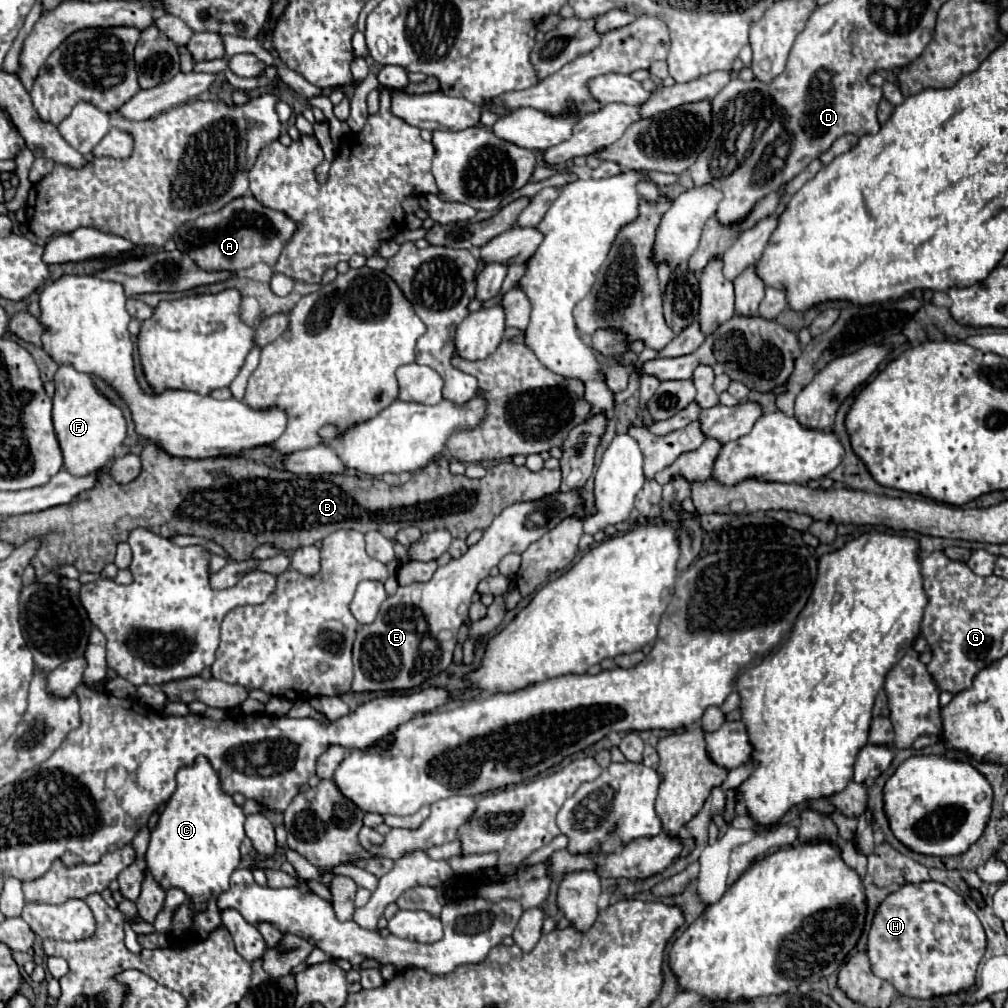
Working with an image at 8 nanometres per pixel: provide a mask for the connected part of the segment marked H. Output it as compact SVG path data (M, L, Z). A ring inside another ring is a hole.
M941 882L905 884L897 892L889 894L881 902L873 918L867 944L867 954L875 976L891 982L899 994L915 998L955 994L959 990L967 990L969 986L973 986L977 964L981 962L983 952L985 952L985 932L979 918L957 892L953 892L949 886Z

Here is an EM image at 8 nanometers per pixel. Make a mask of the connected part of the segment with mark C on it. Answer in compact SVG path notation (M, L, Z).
M197 756L193 766L181 766L177 788L165 804L145 854L147 868L165 888L181 888L197 910L203 910L211 896L229 888L229 876L239 866L239 844L245 838L245 814L223 792L217 770L205 756Z

